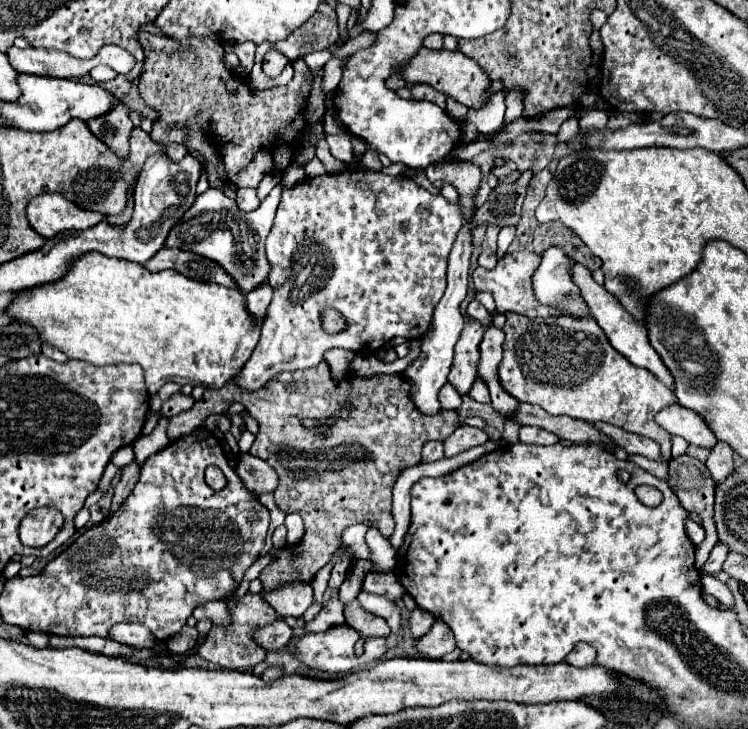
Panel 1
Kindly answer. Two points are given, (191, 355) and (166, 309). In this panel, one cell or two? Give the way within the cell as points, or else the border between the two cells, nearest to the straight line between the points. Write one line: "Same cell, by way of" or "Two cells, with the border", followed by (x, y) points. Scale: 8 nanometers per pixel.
Same cell, by way of (189, 352), (195, 348), (195, 331)

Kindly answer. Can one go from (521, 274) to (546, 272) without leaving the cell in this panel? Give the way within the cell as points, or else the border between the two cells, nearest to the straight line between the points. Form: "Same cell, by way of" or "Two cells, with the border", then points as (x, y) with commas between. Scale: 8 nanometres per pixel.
Two cells, with the border (541, 255), (541, 262), (532, 276), (535, 297), (541, 305), (554, 307), (562, 311), (563, 315)

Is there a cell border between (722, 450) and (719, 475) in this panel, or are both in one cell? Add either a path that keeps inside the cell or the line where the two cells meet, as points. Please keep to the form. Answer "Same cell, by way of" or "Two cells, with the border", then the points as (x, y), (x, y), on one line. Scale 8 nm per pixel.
Same cell, by way of (715, 460)

